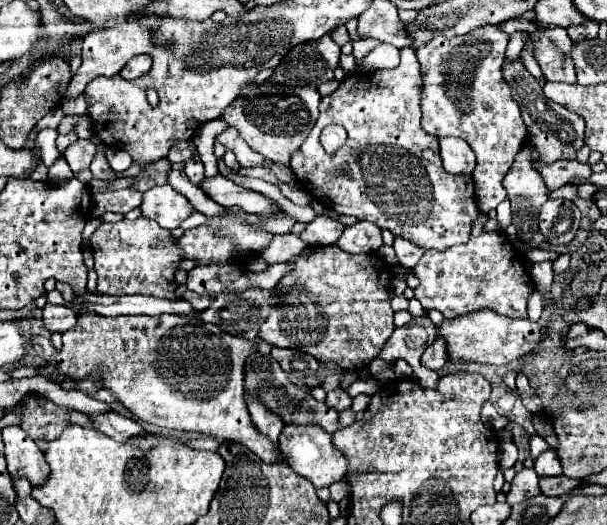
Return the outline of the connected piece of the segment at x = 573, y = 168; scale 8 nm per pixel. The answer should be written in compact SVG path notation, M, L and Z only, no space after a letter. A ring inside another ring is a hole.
M535 160L533 168L541 174L541 178L545 180L549 190L569 184L573 176L587 178L591 174L591 166L583 164L579 160L555 160L551 164L545 164L543 160Z

